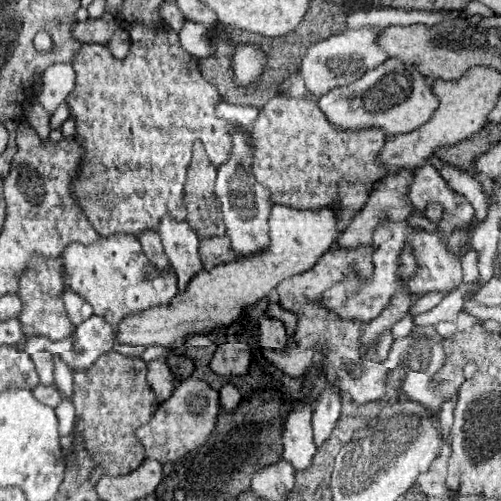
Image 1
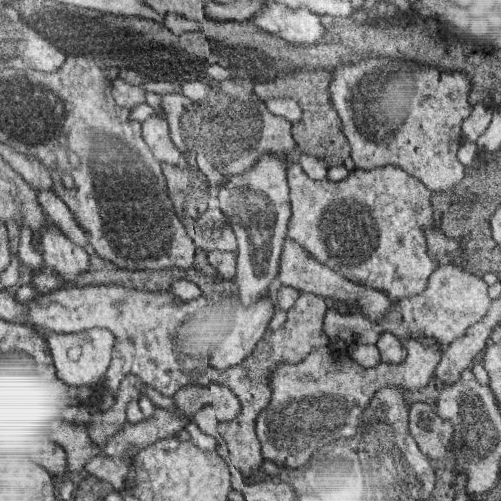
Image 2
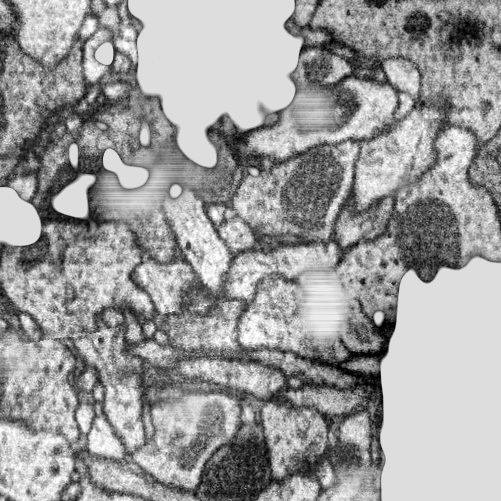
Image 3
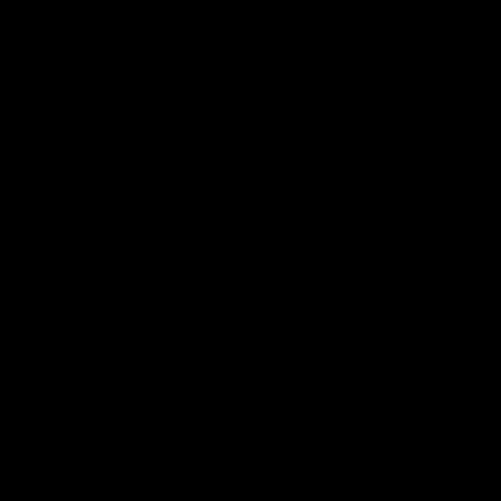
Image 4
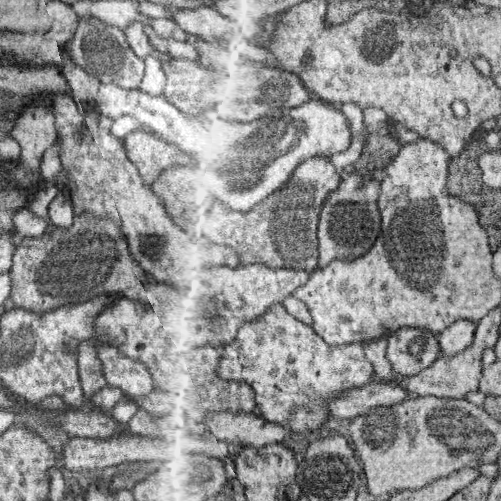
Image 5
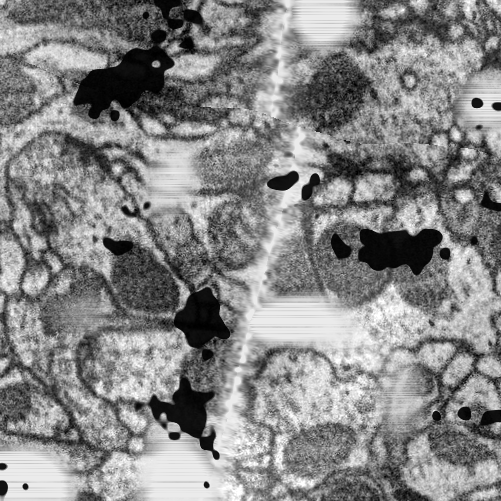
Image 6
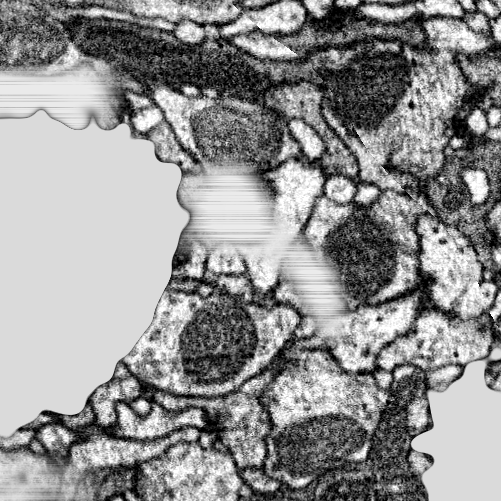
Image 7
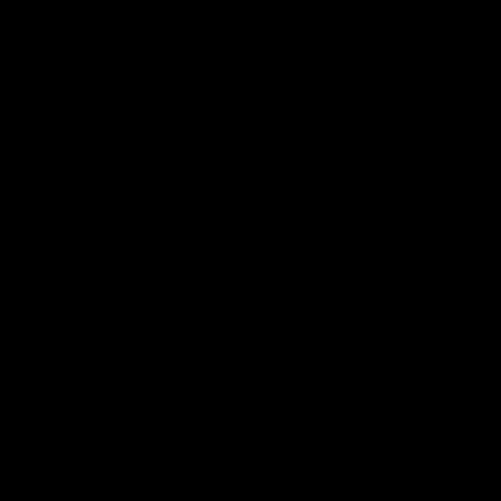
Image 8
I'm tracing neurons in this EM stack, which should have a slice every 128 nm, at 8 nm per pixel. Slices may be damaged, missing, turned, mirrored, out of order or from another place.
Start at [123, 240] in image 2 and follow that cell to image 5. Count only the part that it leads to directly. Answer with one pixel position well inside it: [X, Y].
[101, 182]

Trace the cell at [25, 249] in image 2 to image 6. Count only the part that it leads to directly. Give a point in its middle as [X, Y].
[38, 277]

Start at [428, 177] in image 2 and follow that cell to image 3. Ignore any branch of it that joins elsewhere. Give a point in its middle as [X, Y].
[472, 38]

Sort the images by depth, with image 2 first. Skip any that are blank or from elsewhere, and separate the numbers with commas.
2, 7, 6, 5, 3, 1

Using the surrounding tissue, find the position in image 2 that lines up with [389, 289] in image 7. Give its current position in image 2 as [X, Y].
[378, 265]

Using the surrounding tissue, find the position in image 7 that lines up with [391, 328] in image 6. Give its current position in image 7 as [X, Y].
[396, 328]

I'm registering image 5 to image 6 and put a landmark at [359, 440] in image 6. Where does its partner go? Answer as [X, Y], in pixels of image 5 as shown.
[341, 405]

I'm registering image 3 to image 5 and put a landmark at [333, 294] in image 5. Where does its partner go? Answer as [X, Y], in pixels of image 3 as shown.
[345, 278]

